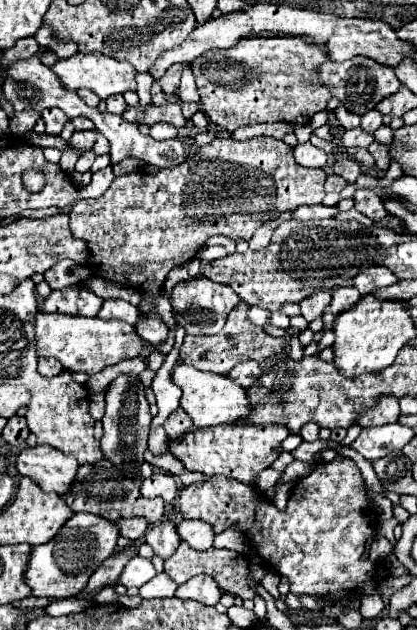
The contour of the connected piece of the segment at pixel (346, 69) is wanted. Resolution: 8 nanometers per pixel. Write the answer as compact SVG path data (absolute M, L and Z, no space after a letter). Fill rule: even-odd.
M353 57L343 63L329 61L329 63L321 65L319 77L321 77L321 83L325 83L329 87L331 95L337 97L351 113L357 113L357 115L363 115L363 113L375 109L375 105L381 99L395 93L401 85L399 79L395 77L393 69L389 69L377 61L369 61L367 57Z

